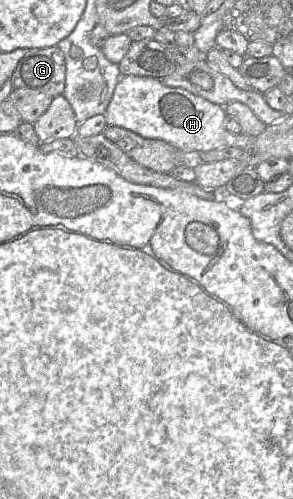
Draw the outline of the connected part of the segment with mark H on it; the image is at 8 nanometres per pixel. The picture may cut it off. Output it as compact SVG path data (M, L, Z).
M122 75L104 115L107 125L123 127L147 139L166 141L182 151L206 152L225 147L243 149L254 138L251 135L232 134L226 129L223 106L147 76Z

